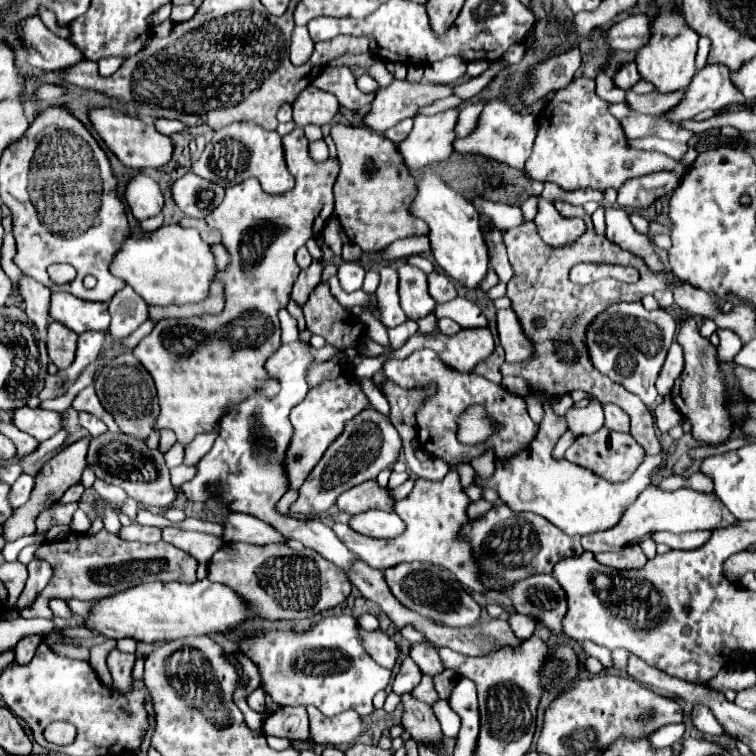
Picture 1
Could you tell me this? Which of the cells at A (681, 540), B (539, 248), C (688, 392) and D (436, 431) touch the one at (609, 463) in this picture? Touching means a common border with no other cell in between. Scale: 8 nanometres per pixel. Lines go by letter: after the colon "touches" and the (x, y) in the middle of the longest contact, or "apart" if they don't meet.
A: apart
B: touches (637, 443)
C: apart
D: apart

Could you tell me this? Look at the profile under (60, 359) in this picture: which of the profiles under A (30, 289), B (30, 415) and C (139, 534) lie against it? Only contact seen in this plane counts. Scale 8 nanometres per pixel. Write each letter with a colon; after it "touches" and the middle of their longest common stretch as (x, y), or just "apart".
A: touches (46, 328)
B: apart
C: apart

